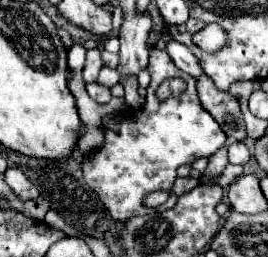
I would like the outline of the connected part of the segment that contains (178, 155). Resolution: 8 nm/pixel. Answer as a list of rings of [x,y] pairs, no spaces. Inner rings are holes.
[[[154,51],[150,55],[150,63],[148,63],[148,71],[150,71],[150,85],[148,85],[148,91],[146,91],[146,99],[144,99],[144,105],[140,107],[140,111],[132,111],[132,113],[126,113],[120,117],[118,121],[118,129],[112,129],[112,127],[104,127],[104,143],[90,151],[84,161],[82,161],[82,173],[84,173],[84,179],[88,183],[88,187],[102,199],[102,203],[106,205],[108,213],[112,219],[116,221],[126,221],[134,215],[144,215],[144,213],[150,213],[154,211],[156,207],[148,207],[144,205],[144,199],[154,193],[154,191],[168,191],[170,197],[166,203],[162,203],[158,207],[158,211],[164,211],[164,209],[170,209],[174,207],[176,203],[176,195],[172,193],[172,185],[176,181],[176,169],[184,163],[192,163],[196,161],[198,157],[210,157],[212,153],[216,153],[224,141],[226,141],[226,135],[224,131],[220,129],[220,125],[216,123],[216,119],[202,107],[200,99],[198,99],[198,91],[196,91],[196,79],[178,71],[178,67],[174,67],[174,63],[170,63],[166,51]],[[170,77],[182,77],[186,83],[188,83],[188,89],[180,95],[180,97],[170,97],[170,99],[158,99],[156,91],[160,87],[162,81],[170,79]]]

